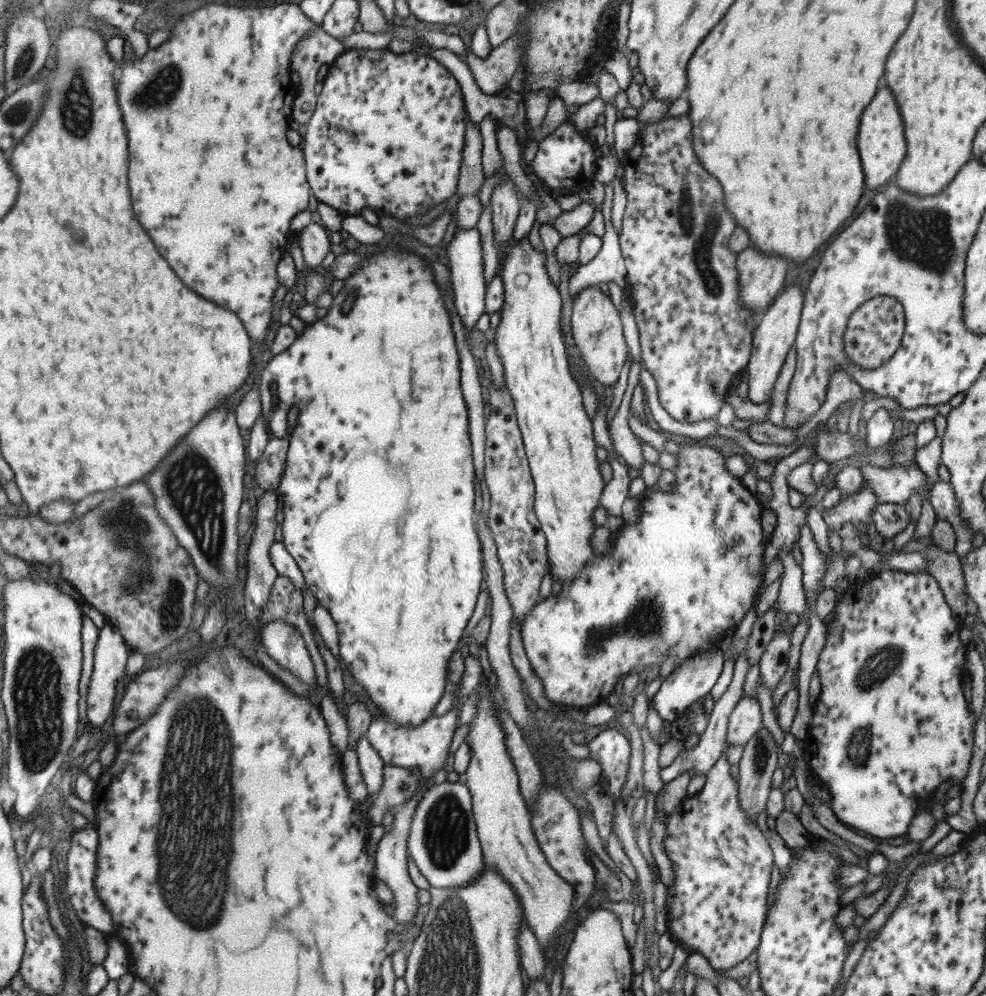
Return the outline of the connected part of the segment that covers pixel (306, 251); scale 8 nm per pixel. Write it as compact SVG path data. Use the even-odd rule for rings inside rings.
M310 223L301 230L301 234L296 236L303 255L303 262L311 270L321 271L319 263L329 252L331 243L325 231L321 226Z

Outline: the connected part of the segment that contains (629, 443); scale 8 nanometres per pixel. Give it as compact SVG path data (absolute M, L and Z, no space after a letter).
M631 359L629 366L627 385L622 395L618 409L613 418L606 424L608 435L615 455L621 458L629 467L639 468L645 460L641 456L639 438L637 438L627 426L629 416L629 401L635 386L639 383L640 364Z

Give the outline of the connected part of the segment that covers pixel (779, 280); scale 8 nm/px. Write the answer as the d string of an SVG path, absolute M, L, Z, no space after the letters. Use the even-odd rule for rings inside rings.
M751 246L739 252L736 256L735 268L737 269L738 300L741 301L741 305L745 309L753 310L753 313L758 313L756 317L767 309L774 297L784 288L787 264L789 264L788 260L782 256L768 256Z

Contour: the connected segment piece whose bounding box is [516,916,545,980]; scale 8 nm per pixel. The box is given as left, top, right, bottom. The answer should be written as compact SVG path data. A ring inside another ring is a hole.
M524 916L520 924L519 935L516 936L520 965L525 970L528 978L535 980L543 977L545 962L542 957L542 949L536 938L531 934Z

